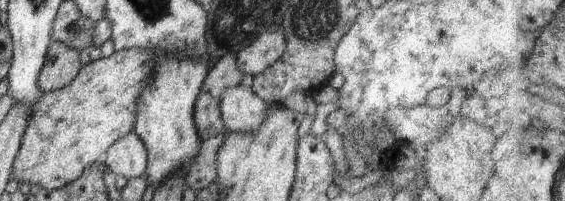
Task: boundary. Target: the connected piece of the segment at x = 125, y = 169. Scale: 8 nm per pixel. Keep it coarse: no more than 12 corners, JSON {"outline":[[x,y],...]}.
{"outline":[[134,133],[117,140],[102,162],[127,180],[144,176],[145,146]]}

